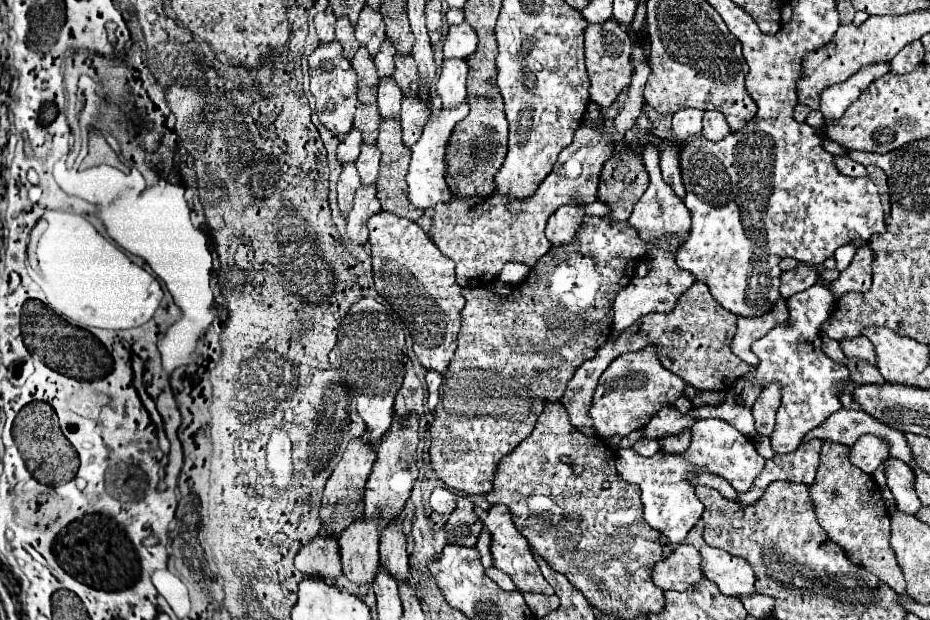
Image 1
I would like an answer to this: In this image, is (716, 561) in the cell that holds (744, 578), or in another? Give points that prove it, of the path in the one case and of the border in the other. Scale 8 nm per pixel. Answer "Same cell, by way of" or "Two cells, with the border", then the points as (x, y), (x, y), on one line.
Same cell, by way of (731, 570)

